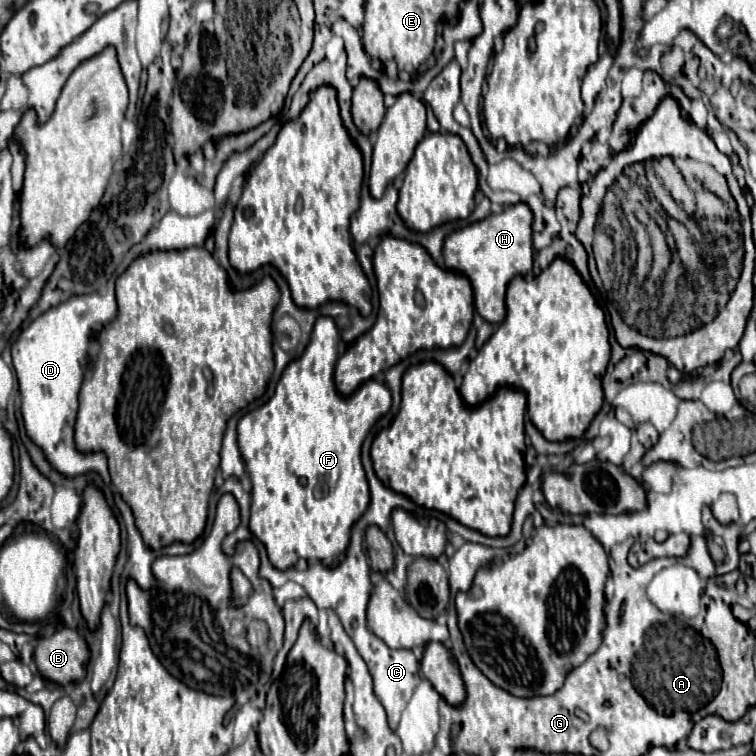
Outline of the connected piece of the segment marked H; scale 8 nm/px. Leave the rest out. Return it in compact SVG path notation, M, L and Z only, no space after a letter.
M526 204L506 206L500 214L474 222L444 240L444 266L472 282L476 312L492 326L506 316L504 294L514 276L526 276L532 270L532 212Z

